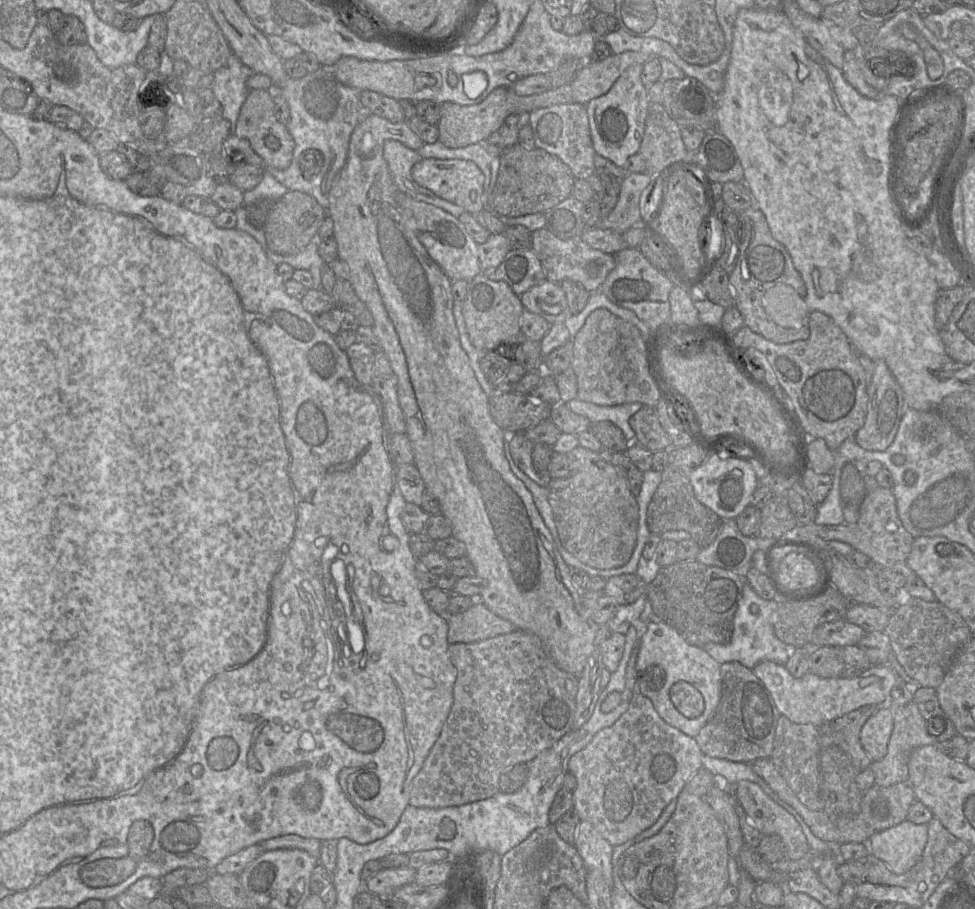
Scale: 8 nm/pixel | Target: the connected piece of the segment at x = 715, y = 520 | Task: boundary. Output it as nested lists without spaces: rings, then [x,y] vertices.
[[[667,466],[662,471],[661,482],[647,508],[646,524],[649,531],[657,535],[668,531],[684,530],[702,549],[716,539],[725,520],[696,498],[688,476],[674,466]]]

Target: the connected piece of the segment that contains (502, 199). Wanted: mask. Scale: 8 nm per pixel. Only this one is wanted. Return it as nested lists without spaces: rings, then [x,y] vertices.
[[[519,144],[503,149],[497,180],[489,196],[489,206],[499,216],[519,217],[545,213],[571,195],[575,181],[571,169],[557,156],[543,149],[526,149]]]

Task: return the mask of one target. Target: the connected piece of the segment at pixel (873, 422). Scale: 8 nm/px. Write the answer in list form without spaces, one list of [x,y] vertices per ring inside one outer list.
[[[877,360],[872,380],[867,388],[868,408],[864,425],[856,432],[855,440],[866,450],[885,451],[893,442],[901,418],[907,409],[903,391],[883,360]]]

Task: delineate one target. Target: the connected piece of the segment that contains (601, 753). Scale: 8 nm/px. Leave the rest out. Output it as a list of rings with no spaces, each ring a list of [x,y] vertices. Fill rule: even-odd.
[[[634,691],[630,693],[629,708],[627,711],[612,726],[604,728],[596,733],[591,742],[584,749],[575,753],[570,758],[568,762],[568,771],[574,775],[577,782],[576,788],[572,792],[573,809],[576,811],[581,821],[590,822],[612,847],[619,846],[651,827],[657,821],[666,806],[673,799],[678,797],[687,781],[701,768],[703,768],[702,751],[699,748],[696,739],[666,723],[659,716],[650,699],[641,693]]]

